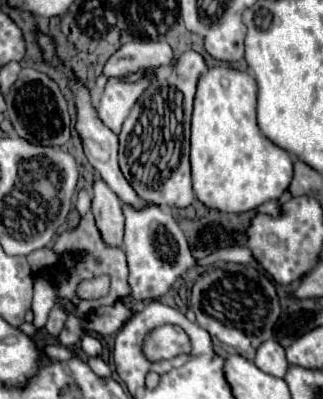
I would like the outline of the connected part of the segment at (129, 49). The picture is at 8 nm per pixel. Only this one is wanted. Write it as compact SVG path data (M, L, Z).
M125 43L105 63L103 75L119 77L141 67L173 67L175 55L169 43Z

